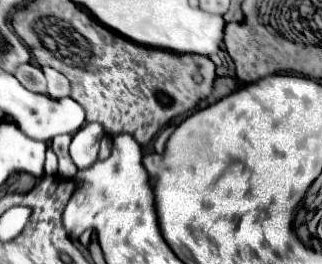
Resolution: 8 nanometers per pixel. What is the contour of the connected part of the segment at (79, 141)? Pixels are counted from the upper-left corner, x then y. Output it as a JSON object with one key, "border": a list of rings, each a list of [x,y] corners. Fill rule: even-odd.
{"border":[[[84,124],[78,134],[74,134],[70,144],[70,158],[78,170],[90,168],[98,160],[99,142],[104,134],[101,124]]]}

